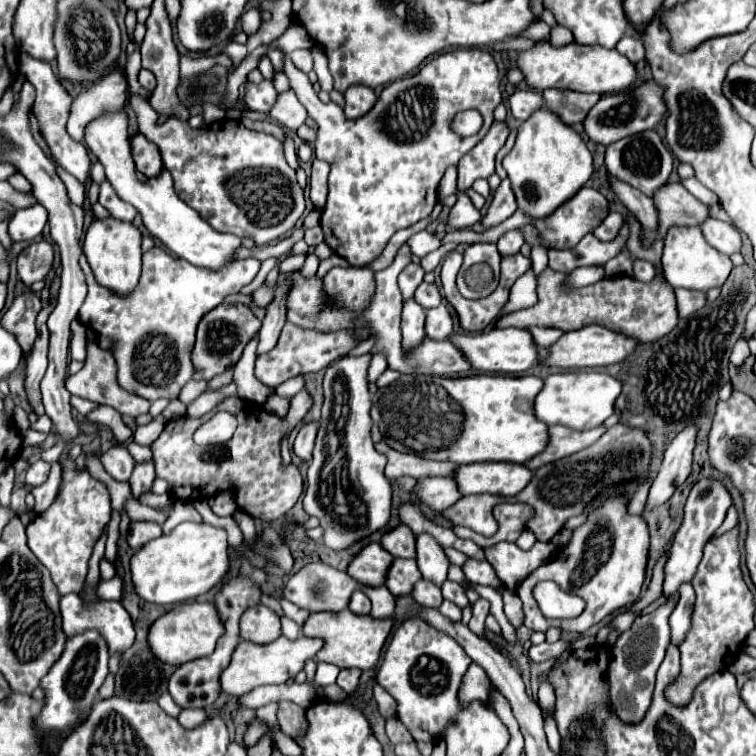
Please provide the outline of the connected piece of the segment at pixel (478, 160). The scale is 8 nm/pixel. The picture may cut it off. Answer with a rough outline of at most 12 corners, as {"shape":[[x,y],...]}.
{"shape":[[506,121],[458,163],[458,189],[494,173],[494,157],[508,137]]}

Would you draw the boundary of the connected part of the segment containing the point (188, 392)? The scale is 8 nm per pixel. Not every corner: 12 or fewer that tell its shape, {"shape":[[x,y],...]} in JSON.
{"shape":[[188,381],[182,387],[180,401],[192,403],[208,383]]}

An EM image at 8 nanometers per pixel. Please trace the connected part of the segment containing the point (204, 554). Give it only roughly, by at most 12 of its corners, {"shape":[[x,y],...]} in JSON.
{"shape":[[180,523],[130,559],[148,603],[208,593],[228,571],[226,531]]}

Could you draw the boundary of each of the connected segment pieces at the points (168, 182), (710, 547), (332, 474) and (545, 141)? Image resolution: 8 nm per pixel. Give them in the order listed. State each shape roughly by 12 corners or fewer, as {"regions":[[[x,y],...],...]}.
{"regions":[[[124,111],[86,127],[84,143],[120,199],[174,255],[230,265],[240,239],[180,201],[164,169],[136,177]],[[738,527],[710,539],[692,579],[692,627],[674,705],[728,669],[754,629]],[[368,353],[324,375],[302,503],[344,551],[392,515]],[[542,107],[504,157],[518,209],[550,215],[590,179],[584,139]]]}

